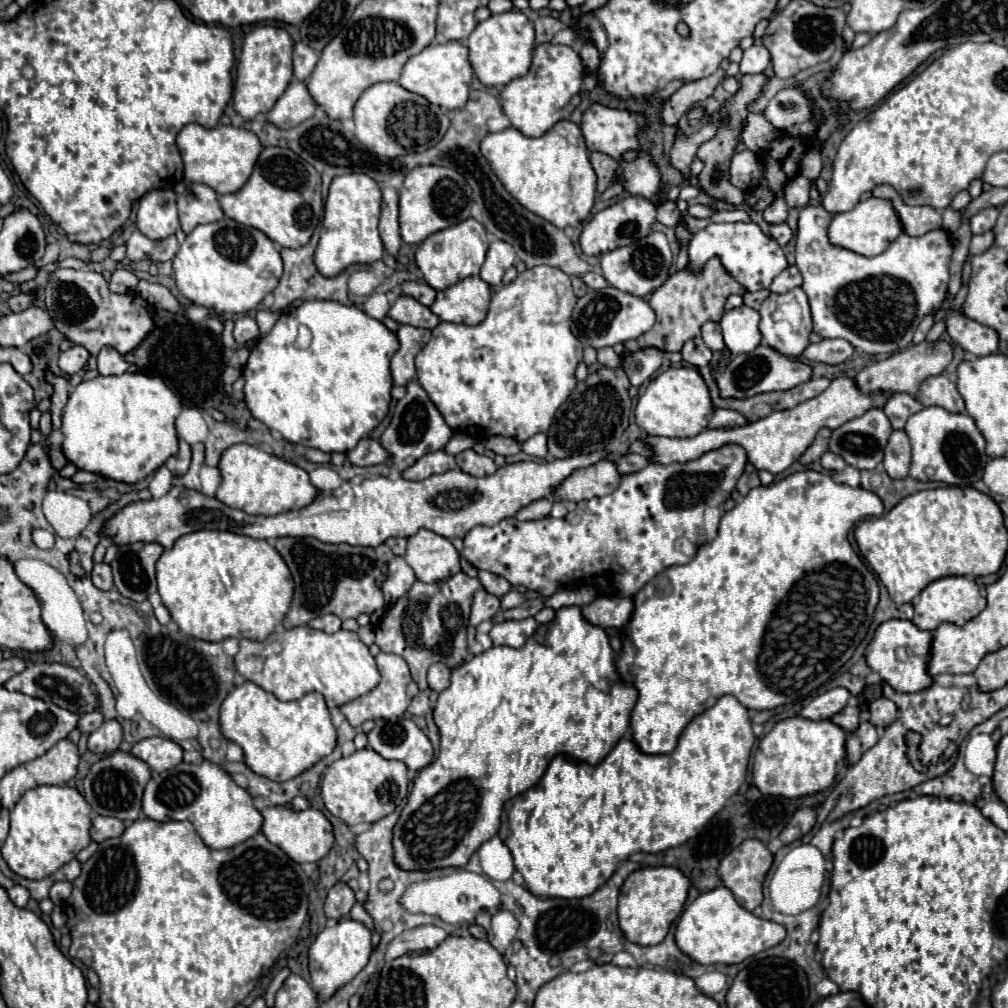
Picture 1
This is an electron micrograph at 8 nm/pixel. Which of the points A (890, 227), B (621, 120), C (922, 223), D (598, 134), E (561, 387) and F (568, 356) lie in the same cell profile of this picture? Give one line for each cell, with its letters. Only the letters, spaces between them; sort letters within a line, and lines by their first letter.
A
B D
C
E F

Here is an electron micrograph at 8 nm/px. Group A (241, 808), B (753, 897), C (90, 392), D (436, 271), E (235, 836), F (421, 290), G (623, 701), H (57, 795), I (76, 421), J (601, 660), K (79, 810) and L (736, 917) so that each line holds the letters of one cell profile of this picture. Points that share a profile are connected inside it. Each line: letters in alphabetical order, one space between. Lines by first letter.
A E
B
C I
D
F
G J
H K
L

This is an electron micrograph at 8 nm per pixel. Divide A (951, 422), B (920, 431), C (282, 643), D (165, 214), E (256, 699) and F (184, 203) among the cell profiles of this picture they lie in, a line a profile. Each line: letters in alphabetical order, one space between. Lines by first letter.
A B
C
D
E
F

